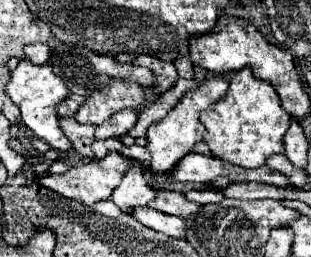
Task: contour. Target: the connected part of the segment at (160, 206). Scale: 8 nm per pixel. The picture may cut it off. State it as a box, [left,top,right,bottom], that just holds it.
[150,190,200,218]

